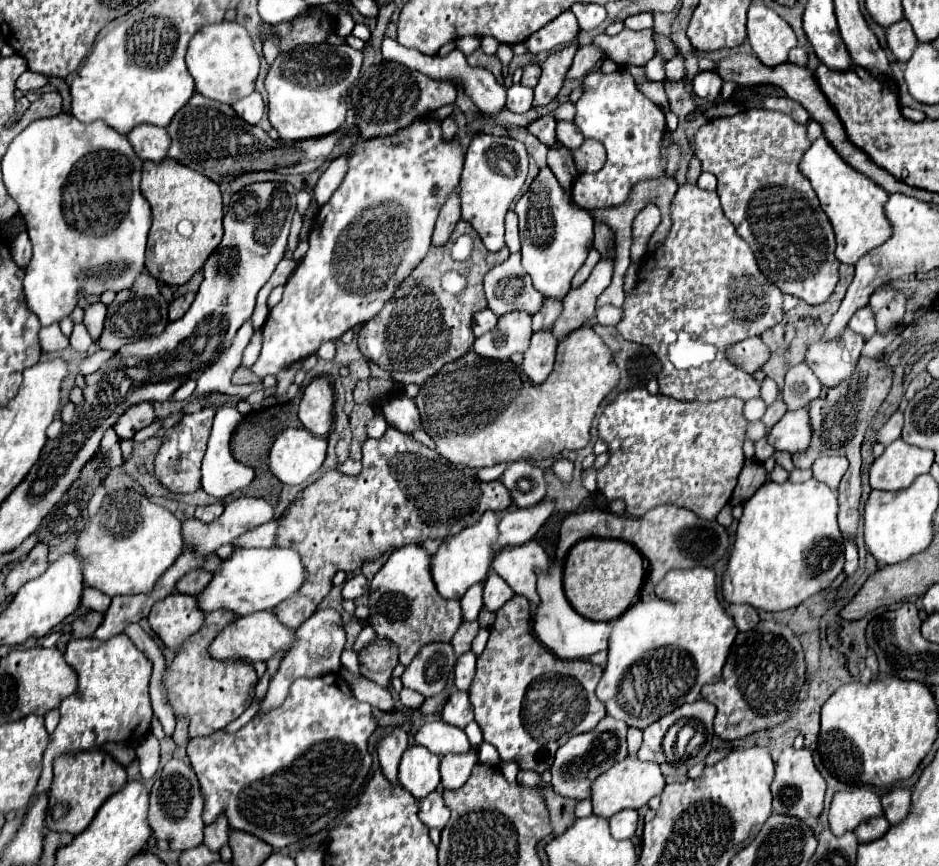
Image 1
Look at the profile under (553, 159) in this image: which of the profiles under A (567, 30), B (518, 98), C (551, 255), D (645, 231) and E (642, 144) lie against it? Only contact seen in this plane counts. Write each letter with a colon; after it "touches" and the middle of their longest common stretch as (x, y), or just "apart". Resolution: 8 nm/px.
A: apart
B: apart
C: touches (557, 180)
D: apart
E: touches (572, 183)

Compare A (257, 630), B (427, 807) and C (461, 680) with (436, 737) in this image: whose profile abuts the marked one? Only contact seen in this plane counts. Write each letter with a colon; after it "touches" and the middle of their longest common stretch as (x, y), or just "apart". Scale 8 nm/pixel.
A: apart
B: apart
C: apart

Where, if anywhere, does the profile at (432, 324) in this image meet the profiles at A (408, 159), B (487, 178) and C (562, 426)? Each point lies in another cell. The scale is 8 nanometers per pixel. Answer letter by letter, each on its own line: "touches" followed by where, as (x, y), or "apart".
A: touches (398, 286)
B: touches (480, 237)
C: touches (444, 365)

